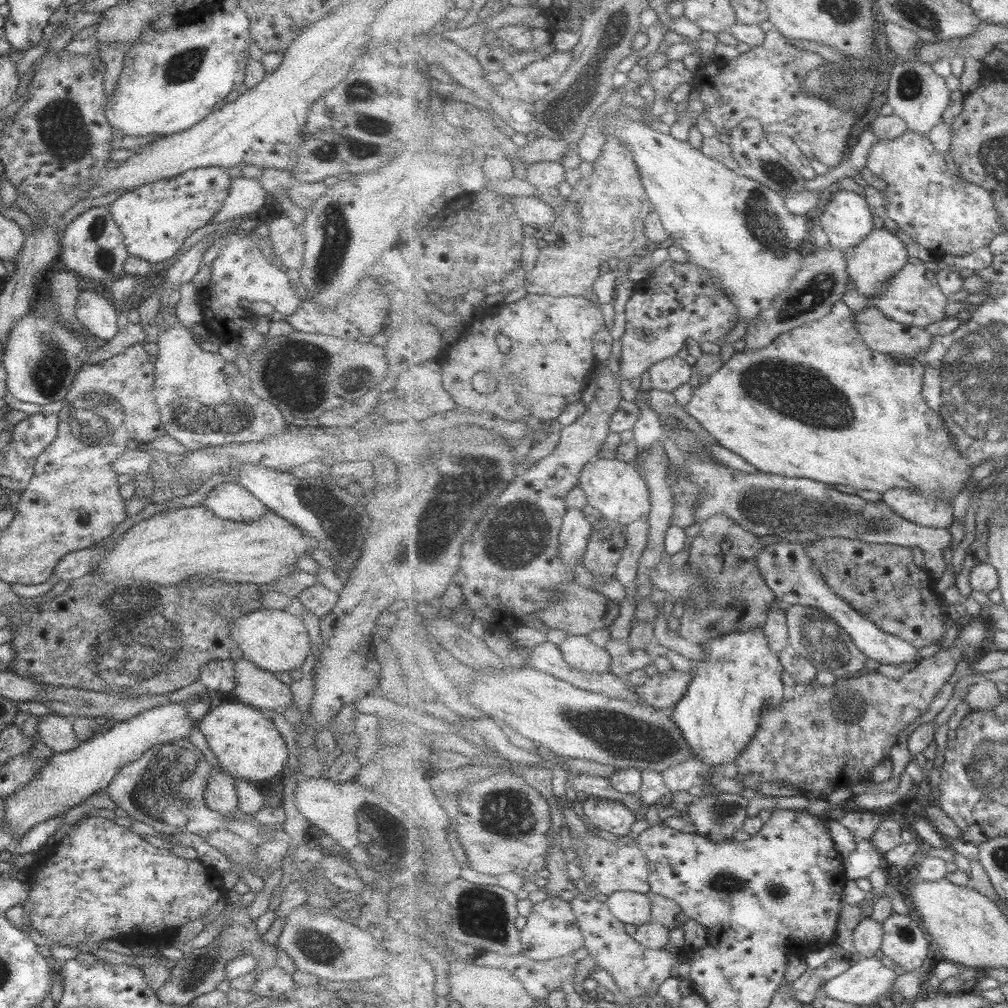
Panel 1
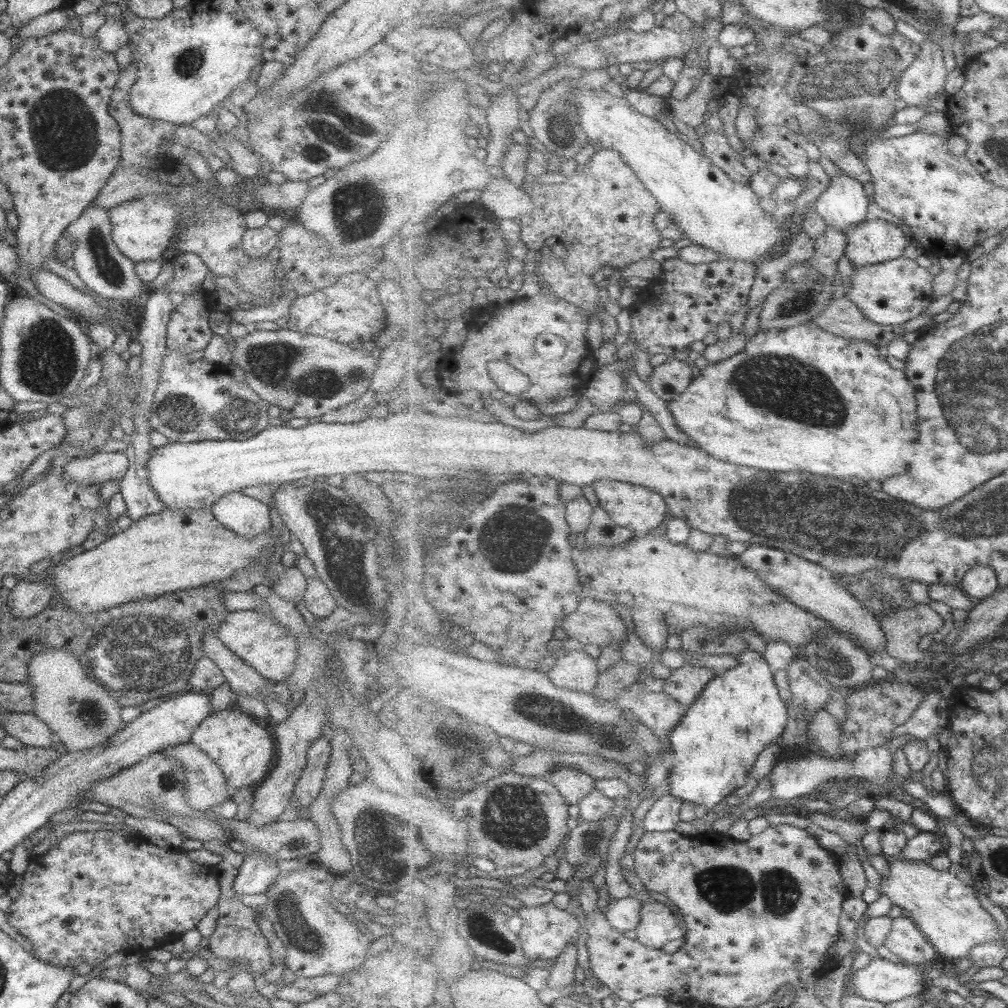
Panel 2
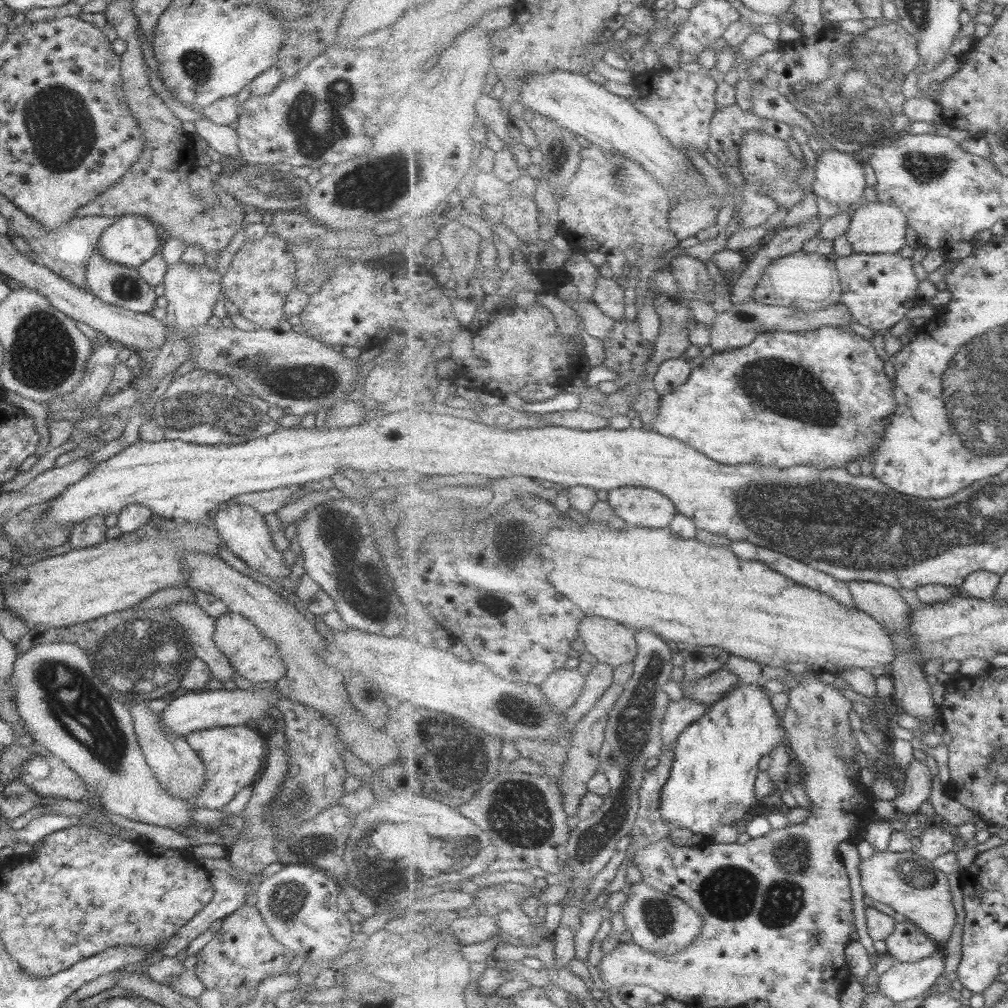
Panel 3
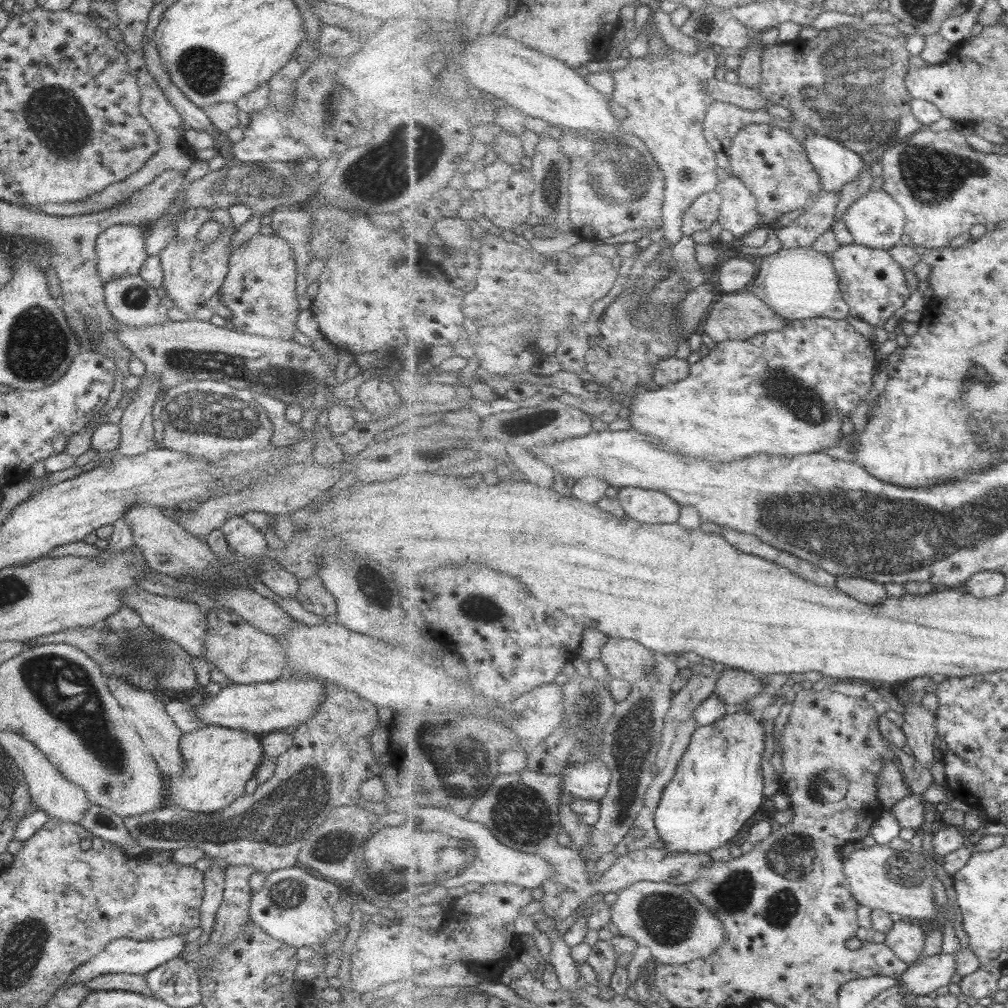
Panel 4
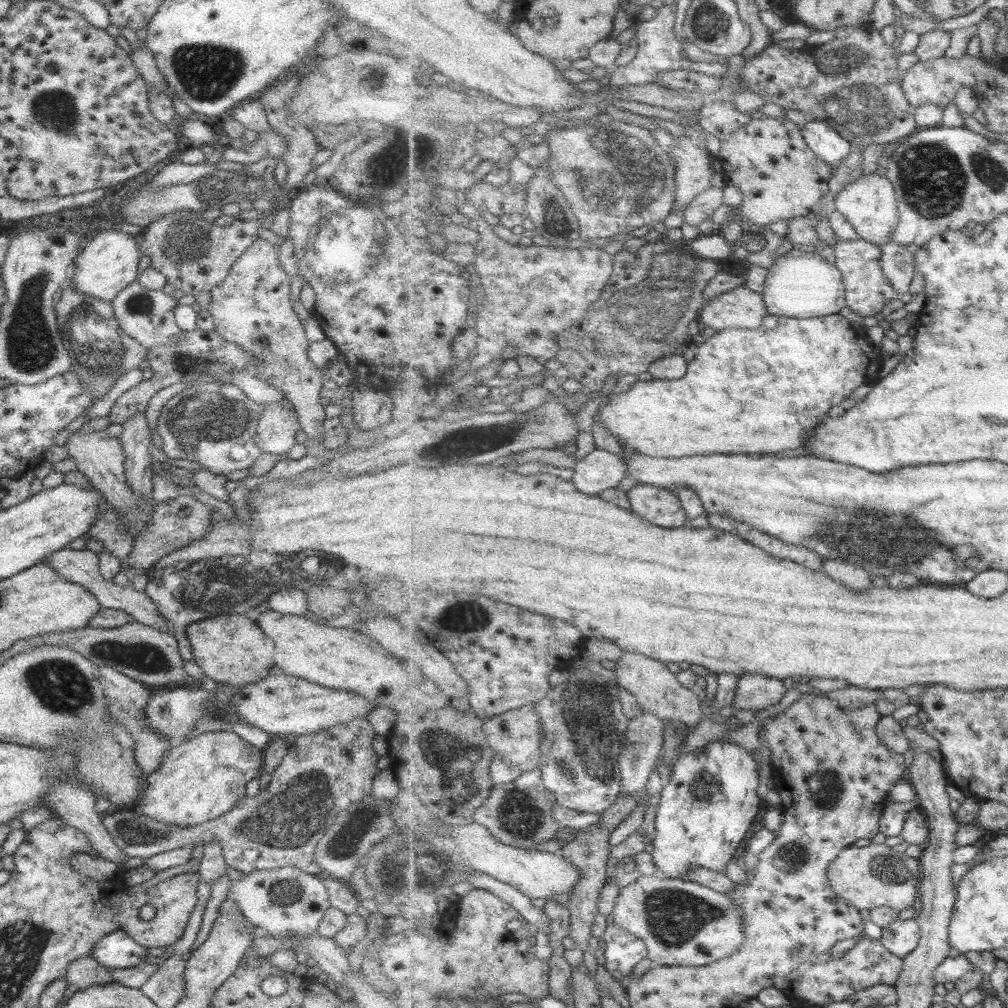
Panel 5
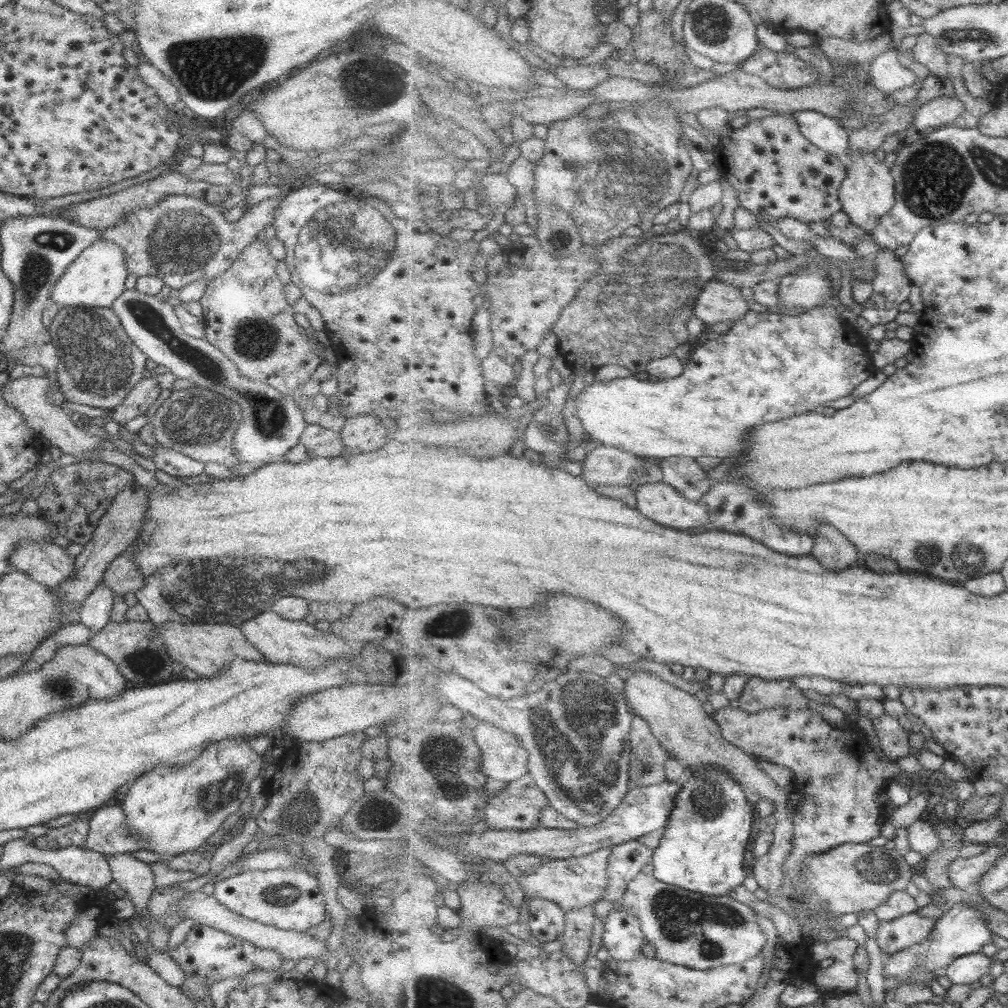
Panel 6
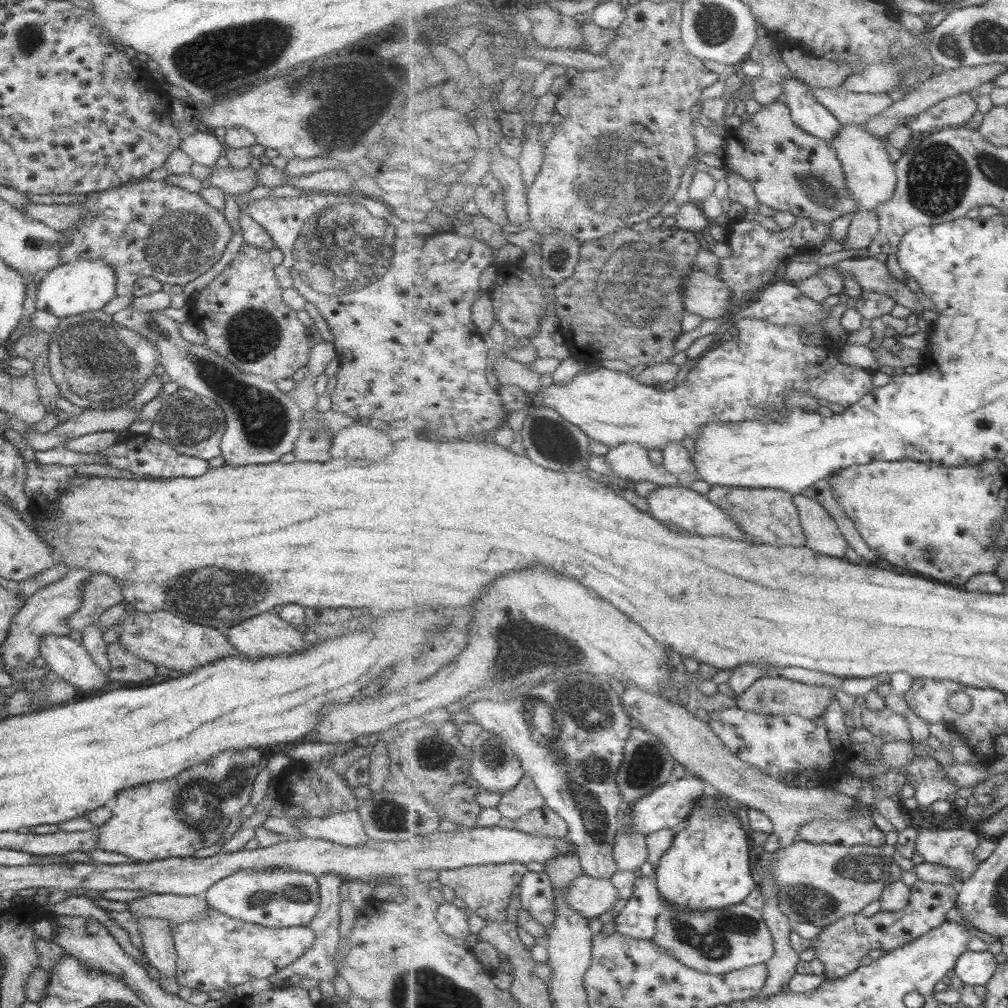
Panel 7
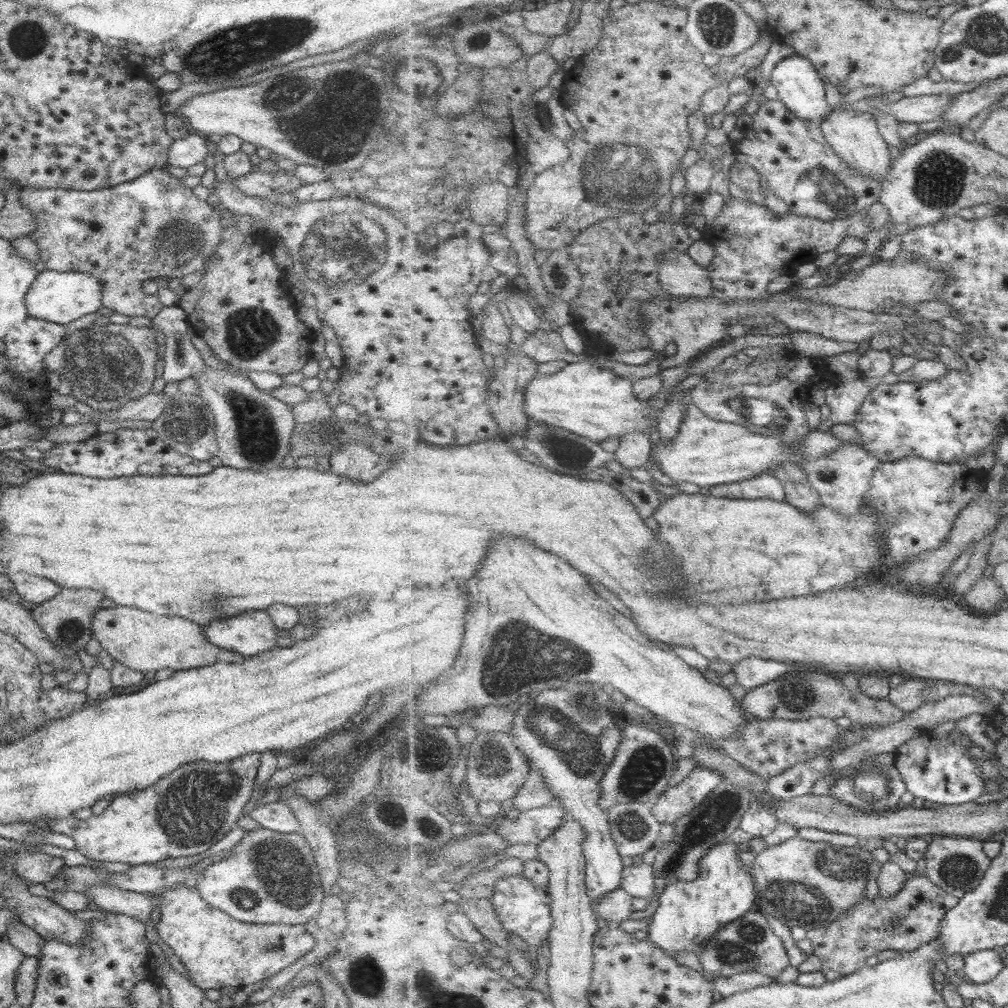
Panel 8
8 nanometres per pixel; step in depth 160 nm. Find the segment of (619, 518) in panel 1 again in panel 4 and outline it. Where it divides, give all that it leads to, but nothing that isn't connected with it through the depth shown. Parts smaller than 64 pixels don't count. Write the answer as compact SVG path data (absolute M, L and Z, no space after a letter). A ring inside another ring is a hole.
M627 487L616 496L629 518L649 524L674 524L681 517L681 505L672 497L652 489Z

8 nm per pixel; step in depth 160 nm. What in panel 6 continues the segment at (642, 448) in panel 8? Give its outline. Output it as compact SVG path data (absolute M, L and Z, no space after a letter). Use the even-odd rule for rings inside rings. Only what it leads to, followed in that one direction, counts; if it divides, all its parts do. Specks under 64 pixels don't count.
M599 444L587 454L582 466L583 480L591 488L596 486L641 487L663 481L659 464L645 457L635 456L625 449Z

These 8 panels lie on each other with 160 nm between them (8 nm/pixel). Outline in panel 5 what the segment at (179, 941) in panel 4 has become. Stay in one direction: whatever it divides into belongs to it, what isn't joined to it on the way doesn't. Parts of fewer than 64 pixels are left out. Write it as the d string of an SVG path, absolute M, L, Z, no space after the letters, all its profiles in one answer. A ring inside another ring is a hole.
M117 930L99 938L93 946L91 957L106 970L127 969L145 962L149 956L145 948L133 942L125 932Z

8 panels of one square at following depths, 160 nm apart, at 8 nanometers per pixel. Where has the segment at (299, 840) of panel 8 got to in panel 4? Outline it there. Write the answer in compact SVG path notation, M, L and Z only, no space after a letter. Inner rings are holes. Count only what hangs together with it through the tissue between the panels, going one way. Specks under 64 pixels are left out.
M294 865L270 872L260 890L250 895L248 917L265 934L295 950L300 947L320 947L335 934L332 906L338 901L340 887L305 873L303 867Z

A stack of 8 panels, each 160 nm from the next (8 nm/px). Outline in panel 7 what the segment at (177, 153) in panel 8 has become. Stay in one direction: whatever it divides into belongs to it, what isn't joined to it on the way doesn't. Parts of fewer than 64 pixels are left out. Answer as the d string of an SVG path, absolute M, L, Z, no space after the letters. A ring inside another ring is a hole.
M198 128L191 136L180 139L178 146L191 162L203 167L214 166L217 158L221 156L221 147L224 147L223 143L212 134L204 133L202 128Z

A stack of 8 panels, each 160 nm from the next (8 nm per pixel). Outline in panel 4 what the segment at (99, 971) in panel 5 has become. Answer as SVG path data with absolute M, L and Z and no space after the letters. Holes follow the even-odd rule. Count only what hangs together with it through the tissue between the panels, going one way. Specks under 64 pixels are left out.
M103 974L87 980L83 985L89 991L125 991L136 992L142 996L153 996L147 989L143 975L135 974Z

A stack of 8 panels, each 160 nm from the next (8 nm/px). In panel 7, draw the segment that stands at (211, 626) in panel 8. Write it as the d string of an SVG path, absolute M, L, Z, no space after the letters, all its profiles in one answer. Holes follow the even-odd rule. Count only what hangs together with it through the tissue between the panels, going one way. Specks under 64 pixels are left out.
M273 611L252 616L239 624L230 626L223 632L228 643L246 658L258 658L273 655L286 655L301 652L311 646L310 642L301 639L301 633Z

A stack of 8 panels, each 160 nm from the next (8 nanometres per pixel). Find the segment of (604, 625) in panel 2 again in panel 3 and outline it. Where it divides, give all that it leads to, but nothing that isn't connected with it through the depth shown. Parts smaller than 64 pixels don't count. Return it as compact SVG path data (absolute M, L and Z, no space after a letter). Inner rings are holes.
M583 616L580 622L580 637L585 641L587 651L595 656L599 663L617 667L634 662L638 655L636 630L625 626L616 620L599 616Z

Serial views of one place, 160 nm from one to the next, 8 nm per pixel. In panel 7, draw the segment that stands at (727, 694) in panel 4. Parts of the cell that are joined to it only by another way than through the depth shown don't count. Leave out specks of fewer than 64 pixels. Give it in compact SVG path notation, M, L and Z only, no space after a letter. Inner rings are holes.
M781 676L760 678L743 694L735 697L739 708L749 709L762 715L781 716L789 713L798 714L809 719L822 717L834 698L835 695L828 686L805 684L799 680L789 680Z

